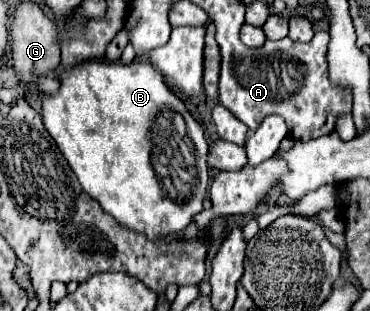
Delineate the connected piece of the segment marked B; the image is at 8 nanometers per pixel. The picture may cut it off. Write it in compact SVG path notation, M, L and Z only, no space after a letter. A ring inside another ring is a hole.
M92 61L92 63L80 63L80 67L72 67L72 71L64 71L62 75L62 87L56 95L50 95L44 99L42 103L42 119L44 119L44 127L48 129L48 133L52 135L52 139L56 141L58 149L62 151L64 159L68 161L68 165L72 167L72 171L76 173L82 189L92 197L96 199L102 209L112 215L120 225L126 225L130 227L132 231L138 231L138 233L144 233L148 241L158 241L160 237L164 235L170 235L170 233L176 233L176 231L182 231L186 229L190 223L192 223L192 217L196 213L202 211L202 201L204 201L204 195L208 191L208 163L206 163L206 155L208 155L208 143L206 143L206 137L204 137L204 131L202 127L194 121L194 117L188 113L186 105L166 87L160 71L154 71L154 67L150 63L130 63L130 65L124 65L124 63L106 63L106 61ZM178 151L178 183L184 183L184 187L178 187L178 195L176 195L176 187L174 183L170 183L170 175L172 175L172 157L174 153Z

